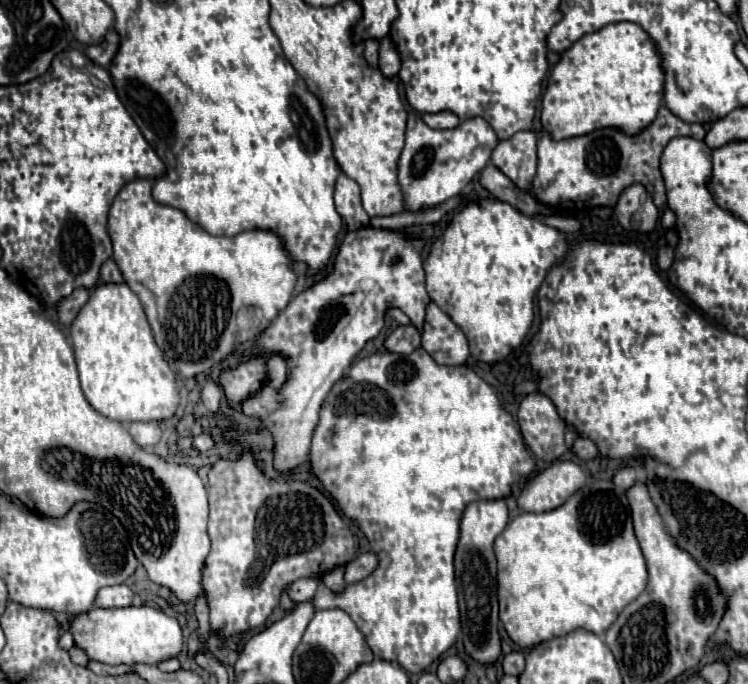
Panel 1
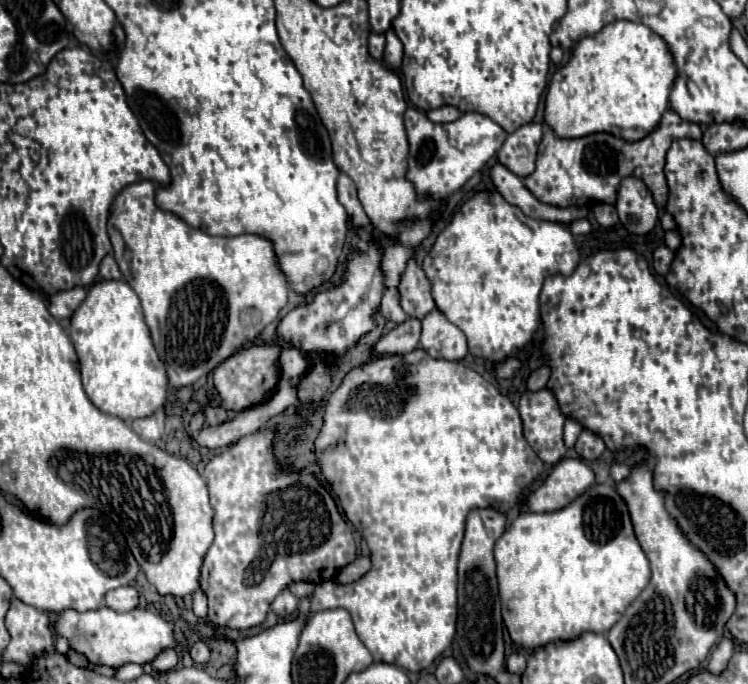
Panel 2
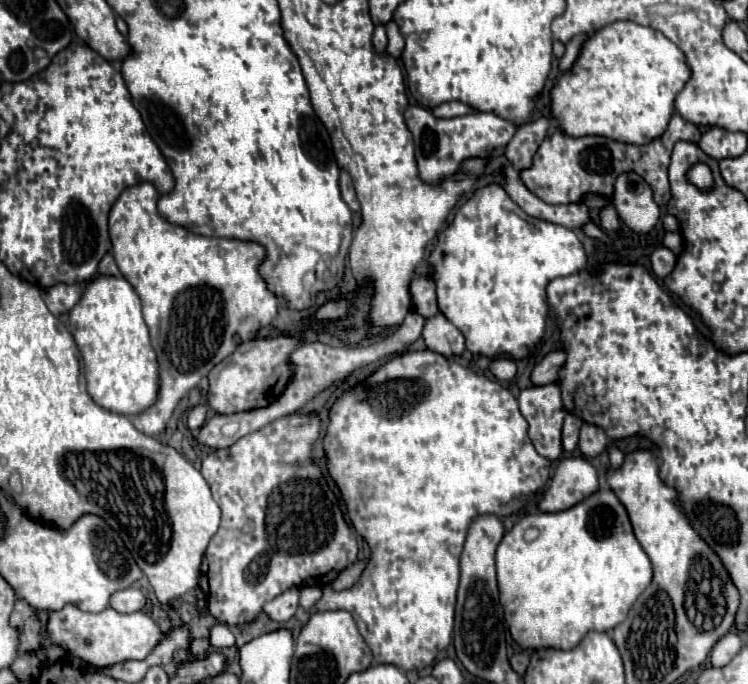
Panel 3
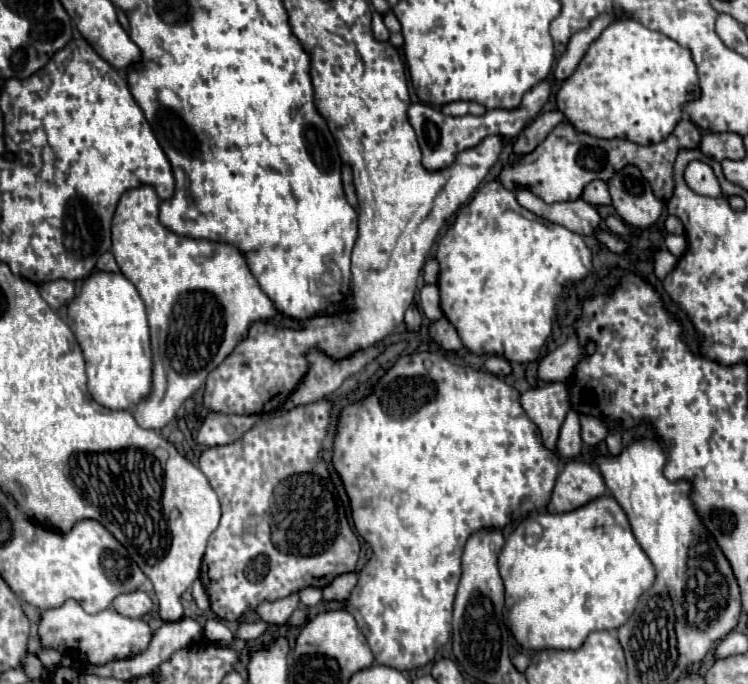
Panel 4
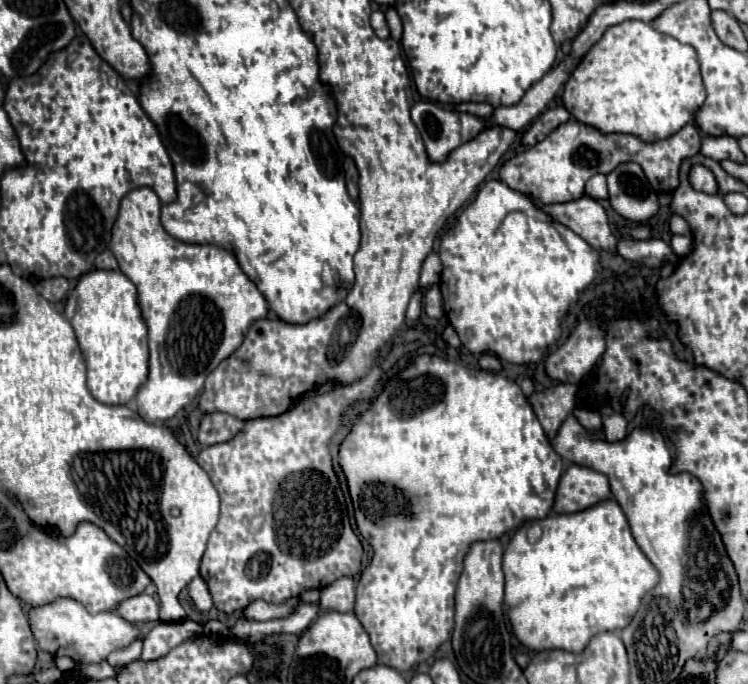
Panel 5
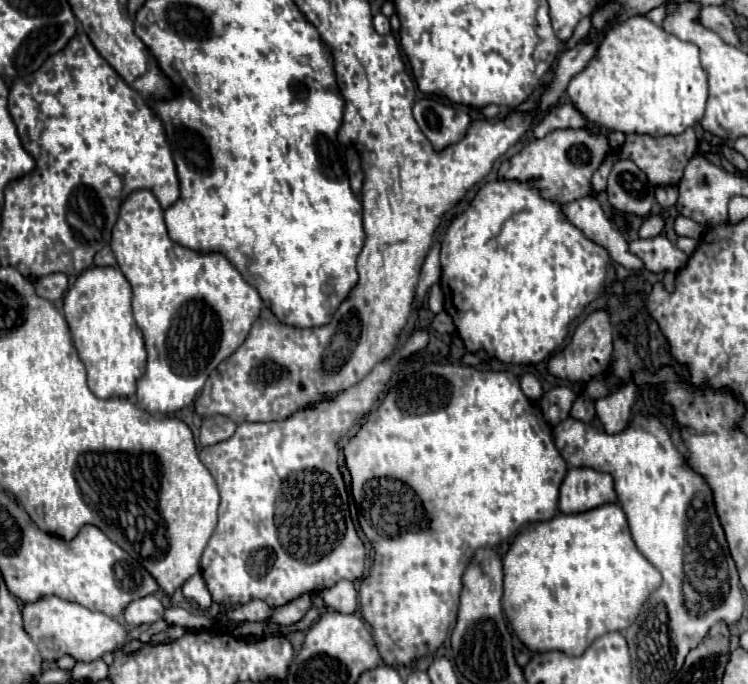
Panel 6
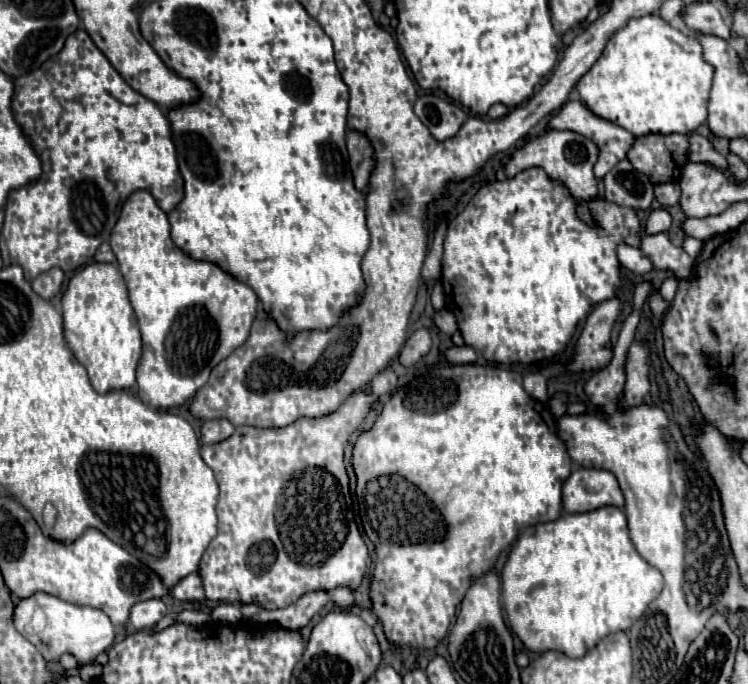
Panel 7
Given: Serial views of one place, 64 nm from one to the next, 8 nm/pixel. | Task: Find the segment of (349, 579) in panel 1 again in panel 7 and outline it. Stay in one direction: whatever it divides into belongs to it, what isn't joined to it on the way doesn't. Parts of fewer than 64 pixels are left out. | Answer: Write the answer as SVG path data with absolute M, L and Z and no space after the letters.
M338 586L338 588L330 590L328 596L330 596L330 600L332 600L336 606L340 606L340 608L344 608L344 610L348 610L350 606L354 606L354 592L352 592L348 586Z

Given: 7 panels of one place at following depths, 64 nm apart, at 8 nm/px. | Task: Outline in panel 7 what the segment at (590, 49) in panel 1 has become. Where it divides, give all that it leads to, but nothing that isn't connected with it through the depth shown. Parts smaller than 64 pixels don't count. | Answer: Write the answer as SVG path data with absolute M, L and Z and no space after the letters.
M642 16L630 20L624 28L612 34L596 64L576 82L574 92L582 104L596 116L612 120L634 136L642 134L688 134L706 122L706 104L712 86L712 66L702 60L702 46L692 34L670 26L660 16Z

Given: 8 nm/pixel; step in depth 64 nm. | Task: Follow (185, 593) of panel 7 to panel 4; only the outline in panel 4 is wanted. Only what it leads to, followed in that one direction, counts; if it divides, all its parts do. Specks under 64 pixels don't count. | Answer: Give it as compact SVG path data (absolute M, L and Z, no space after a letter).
M196 580L196 582L194 582L194 586L192 586L192 594L194 594L194 600L196 600L198 608L202 608L202 610L208 610L208 608L210 608L208 596L206 596L204 586L202 586L202 582L200 582L200 580Z

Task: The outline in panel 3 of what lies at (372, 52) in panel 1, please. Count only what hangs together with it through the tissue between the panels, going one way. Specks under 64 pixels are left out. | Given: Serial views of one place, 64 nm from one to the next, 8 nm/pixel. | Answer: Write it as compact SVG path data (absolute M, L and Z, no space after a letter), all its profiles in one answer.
M376 26L374 36L372 36L372 44L374 44L374 52L376 54L382 54L386 50L388 40L386 40L386 28L384 26Z

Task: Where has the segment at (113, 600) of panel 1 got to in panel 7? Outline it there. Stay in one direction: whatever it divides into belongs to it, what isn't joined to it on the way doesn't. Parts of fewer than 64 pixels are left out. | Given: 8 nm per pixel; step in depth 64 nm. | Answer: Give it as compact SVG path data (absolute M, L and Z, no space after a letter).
M156 598L144 600L144 602L138 602L138 604L132 606L132 610L130 610L130 624L134 628L140 628L140 630L142 628L150 628L160 618L164 618L166 612L168 610L166 610L166 604L162 600L156 600Z

